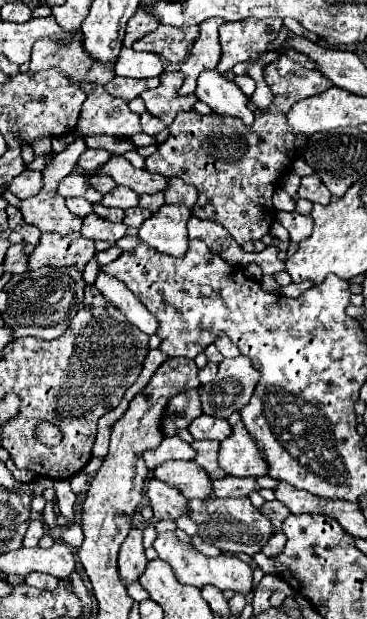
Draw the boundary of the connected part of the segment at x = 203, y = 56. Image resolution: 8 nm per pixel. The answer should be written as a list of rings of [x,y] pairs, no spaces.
[[[211,18],[200,24],[199,37],[193,45],[193,51],[179,66],[179,71],[184,74],[183,85],[179,89],[181,95],[195,93],[197,79],[203,69],[217,67],[221,57],[219,25],[224,22],[225,20]]]

